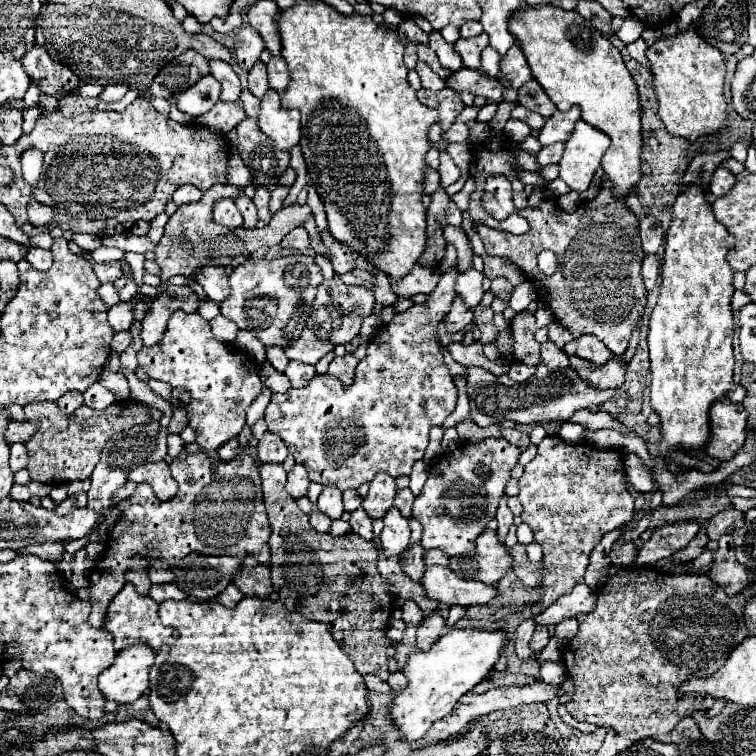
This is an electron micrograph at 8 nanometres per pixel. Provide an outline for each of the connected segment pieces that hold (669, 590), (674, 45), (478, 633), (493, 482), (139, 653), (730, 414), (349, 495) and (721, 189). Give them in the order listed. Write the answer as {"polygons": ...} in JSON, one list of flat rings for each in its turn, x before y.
{"polygons":[[[622,567,610,575,598,591,596,609,578,615,578,633,570,639,564,651,566,669,576,685,566,709,578,721,588,721,598,727,612,727,620,735,640,741,670,733,684,717,702,709,704,697,680,695,684,681,692,677,708,677,718,671,734,647,748,637,744,627,744,605,748,597,726,595,720,585,698,573,656,573,644,567]],[[694,29,662,37,646,51,650,71,654,75,654,91,658,97,658,115,670,135,684,137,694,143,702,135,714,135,728,127,724,99,724,55,700,39]],[[452,629,442,635,430,651,418,651,408,657,402,673,410,681,402,693,392,701,392,719,398,725,402,737,416,741,426,735,436,719,446,717,456,701,468,693,474,685,488,677,500,659,500,651,506,641,506,631,484,631,484,629]],[[484,439,480,443,458,448,443,455,433,465,422,493,414,499,412,517,422,523,424,551,440,549,454,555,470,555,476,547,476,537,494,519,498,501,510,479,512,467,518,463,520,449,512,447,506,439]],[[144,643,120,651,114,663,98,675,98,687,104,697,120,705,134,703,148,687,148,671,154,659,156,651]],[[720,399,710,409,710,423,712,439,704,451,720,461,732,459,738,453,738,449,744,447,746,441,744,407,740,403]],[[348,489,348,491,344,491,344,509,346,511,354,511,354,509,358,509,362,505,362,497,354,491,354,489]],[[718,167,718,169,714,171,714,175,712,175,710,191,712,191,716,197,720,197,720,195,726,195,726,193,732,189,734,183,736,183,736,177,734,177,728,169]]]}

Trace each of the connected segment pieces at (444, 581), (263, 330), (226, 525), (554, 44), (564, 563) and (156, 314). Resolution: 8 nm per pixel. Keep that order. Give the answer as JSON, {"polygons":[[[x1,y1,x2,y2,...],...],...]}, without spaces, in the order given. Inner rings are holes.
{"polygons":[[[426,567,422,587,428,597,438,599,444,605,484,605,496,595,496,589,478,581,466,581,448,567]],[[294,253,276,259,248,259,230,275,230,295,222,301,222,315,232,319,240,329,254,333,266,347,290,347,306,327,306,317,316,297,316,287,324,281,314,259]],[[200,451,188,455,182,463,174,461,170,464,170,471,179,486,178,495,174,499,160,501,152,487,138,485,126,501,118,503,122,513,108,535,104,555,94,565,100,567,100,571,110,573,92,571,90,575,90,617,96,627,106,621,108,603,116,591,124,587,124,573,120,571,130,569,126,561,134,553,140,553,146,559,162,559,166,569,177,567,180,557,188,555,190,551,200,551,204,555,234,555,240,559,250,553,260,563,270,563,270,527,260,493,260,471,250,455,240,453,232,461,222,461]],[[554,5,516,11,510,31,516,35,534,79,542,83,554,105,562,111,578,105,582,119,612,139,612,145,602,157,602,167,612,181,614,197,624,199,642,179,642,109,636,83,624,67,620,51,582,15]],[[546,435,540,445,536,457,524,467,524,475,518,479,520,483,520,501,522,501,522,521,528,523,534,531,534,539,542,545,542,601,534,605,534,615,542,613,550,603,554,603,560,595,570,593,576,583,584,579,584,571,588,567,588,559,592,549,600,543,602,535,618,529,628,523,634,515,634,497,628,491,628,477,624,473,622,453,616,449,598,449,588,443,566,443,558,435]],[[168,285,164,293,152,301,150,311,142,319,140,337,144,345,150,347,158,343,158,339,162,339,162,333,166,331,166,323,176,309,194,313,198,305,200,305,200,299,188,285]]]}

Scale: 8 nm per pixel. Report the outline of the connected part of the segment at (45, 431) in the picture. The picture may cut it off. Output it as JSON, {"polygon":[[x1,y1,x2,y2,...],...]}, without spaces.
{"polygon":[[126,399,124,403,114,403,102,411,90,409,86,405,78,407,72,415,64,415,58,411,54,401,34,401,24,407,26,421,36,423,38,431,24,443,28,451,28,471,32,481,42,481,50,485,58,485,58,481,82,481,90,477,96,459,104,443,120,431,126,431,138,423,150,423,150,415,136,401]]}

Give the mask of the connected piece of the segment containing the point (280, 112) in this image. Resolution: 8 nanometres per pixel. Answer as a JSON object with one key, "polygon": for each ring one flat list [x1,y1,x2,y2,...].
{"polygon":[[274,89,262,97,258,125,280,151,290,151,300,141,300,111,282,109,280,93]]}

